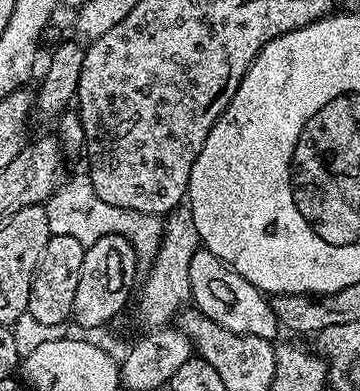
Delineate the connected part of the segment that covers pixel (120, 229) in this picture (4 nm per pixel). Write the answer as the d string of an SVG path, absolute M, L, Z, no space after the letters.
M88 175L71 176L44 203L50 233L70 236L86 246L99 242L104 236L122 236L133 243L138 261L152 262L161 245L162 217L111 206L111 202L103 202L103 198L95 194L95 186L91 186Z

